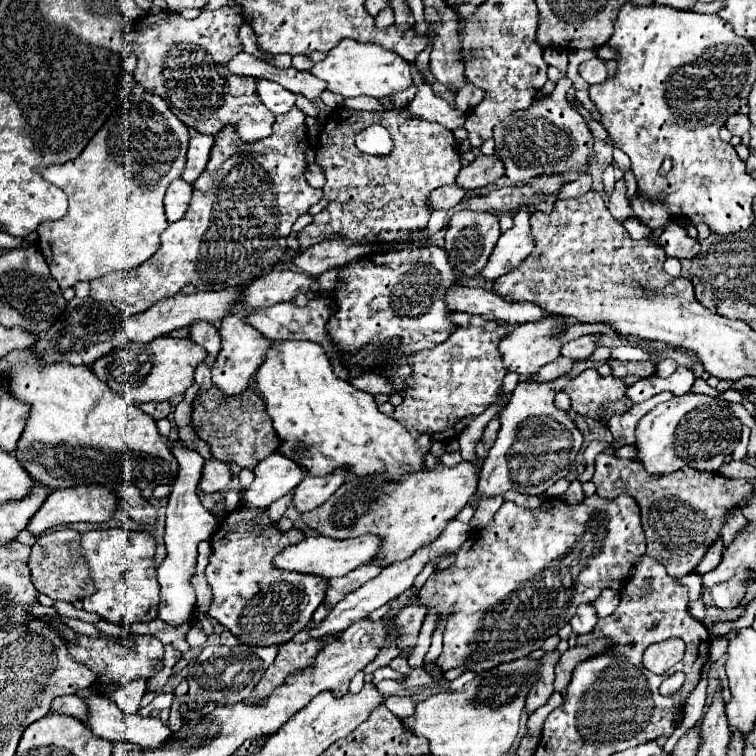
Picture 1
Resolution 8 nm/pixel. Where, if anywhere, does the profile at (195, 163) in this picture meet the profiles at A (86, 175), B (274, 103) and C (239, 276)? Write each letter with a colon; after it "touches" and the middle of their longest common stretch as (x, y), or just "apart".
A: touches (186, 157)
B: apart
C: touches (207, 161)

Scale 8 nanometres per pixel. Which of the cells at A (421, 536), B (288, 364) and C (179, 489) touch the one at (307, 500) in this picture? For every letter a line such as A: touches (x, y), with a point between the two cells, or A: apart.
A: touches (327, 499)
B: touches (330, 472)
C: apart

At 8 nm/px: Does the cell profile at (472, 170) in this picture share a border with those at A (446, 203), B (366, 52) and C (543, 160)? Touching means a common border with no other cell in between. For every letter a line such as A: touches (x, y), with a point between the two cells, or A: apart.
A: touches (460, 187)
B: apart
C: touches (501, 162)

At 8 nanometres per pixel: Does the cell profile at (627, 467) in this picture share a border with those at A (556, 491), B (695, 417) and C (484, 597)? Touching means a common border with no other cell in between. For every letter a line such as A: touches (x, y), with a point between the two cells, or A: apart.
A: apart
B: touches (674, 470)
C: touches (639, 510)

